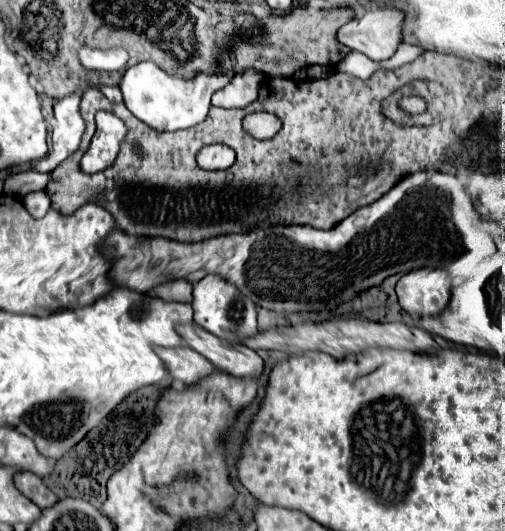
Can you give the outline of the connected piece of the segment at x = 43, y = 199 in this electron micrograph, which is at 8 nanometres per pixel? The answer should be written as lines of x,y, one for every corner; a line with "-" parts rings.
38,190
38,192
32,192
32,194
26,194
22,198
26,210
34,216
34,218
42,218
48,208
50,208
50,196
46,194
46,190

